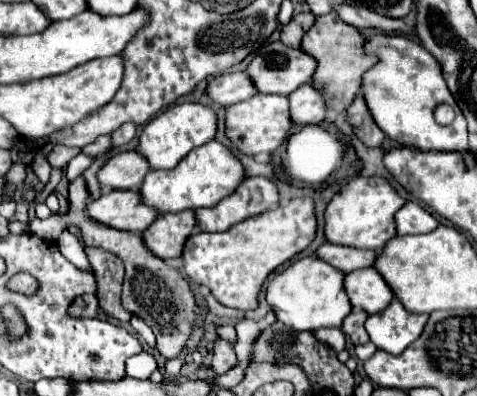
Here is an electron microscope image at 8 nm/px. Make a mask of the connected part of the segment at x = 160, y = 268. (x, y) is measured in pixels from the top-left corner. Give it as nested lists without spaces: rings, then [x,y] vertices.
[[[78,176],[76,180],[70,182],[70,208],[68,208],[68,222],[78,226],[82,232],[82,240],[86,246],[98,246],[104,248],[108,252],[114,252],[126,266],[126,278],[124,278],[124,290],[122,290],[122,306],[140,316],[156,334],[156,348],[162,356],[166,358],[176,358],[190,332],[194,330],[194,294],[188,286],[188,282],[184,280],[182,272],[176,268],[166,266],[164,260],[160,260],[158,256],[154,256],[144,240],[142,234],[134,234],[134,232],[124,232],[124,230],[116,230],[110,228],[106,224],[94,222],[90,216],[86,216],[86,202],[90,200],[90,192],[86,186],[86,180],[82,176]]]

